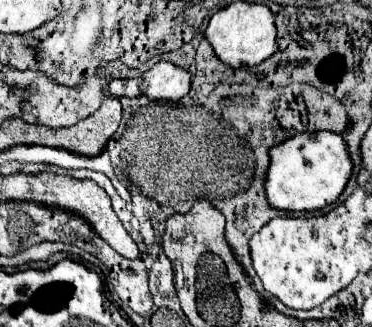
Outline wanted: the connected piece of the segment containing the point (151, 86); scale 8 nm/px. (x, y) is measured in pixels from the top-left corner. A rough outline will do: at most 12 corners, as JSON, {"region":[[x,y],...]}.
{"region":[[158,62],[140,78],[112,80],[112,96],[180,100],[192,76]]}

